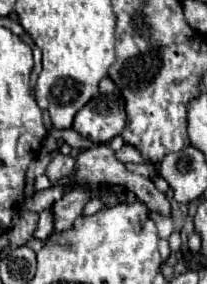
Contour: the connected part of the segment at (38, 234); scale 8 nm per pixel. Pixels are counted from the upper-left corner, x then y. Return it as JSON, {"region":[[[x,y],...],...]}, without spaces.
{"region":[[[45,209],[39,217],[39,225],[35,229],[35,233],[31,235],[31,239],[39,239],[39,241],[45,241],[49,235],[53,233],[53,213],[51,209]]]}

